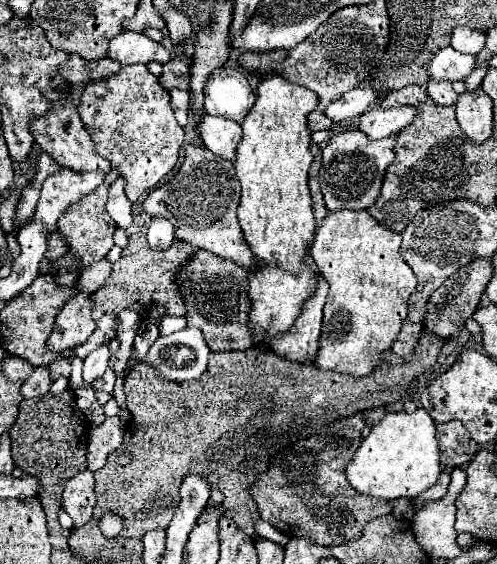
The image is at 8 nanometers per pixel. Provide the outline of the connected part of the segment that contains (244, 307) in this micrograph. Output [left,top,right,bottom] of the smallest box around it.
[175,251,253,353]

